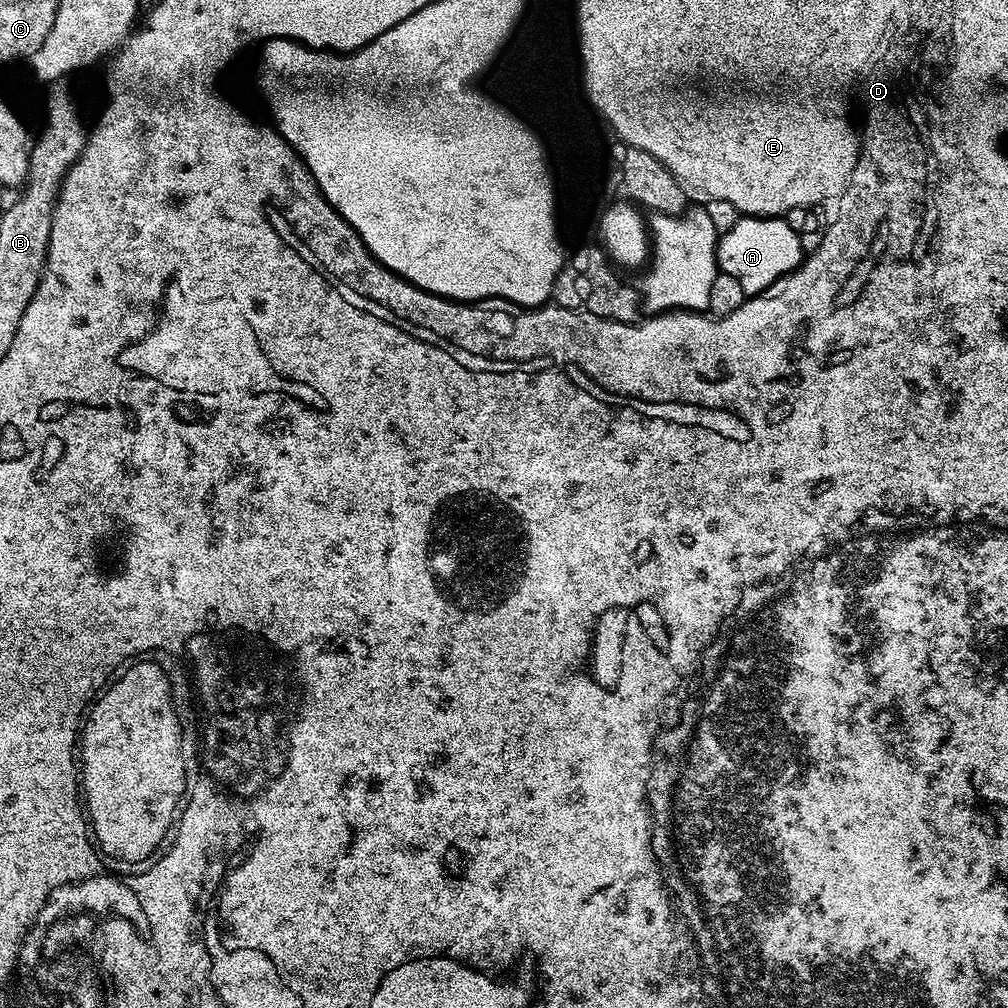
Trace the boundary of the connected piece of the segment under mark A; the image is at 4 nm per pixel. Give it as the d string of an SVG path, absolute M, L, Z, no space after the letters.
M739 217L728 232L719 237L716 250L717 267L728 274L742 286L745 295L761 295L770 288L774 281L787 276L793 269L803 263L804 251L801 246L799 231L781 217Z

